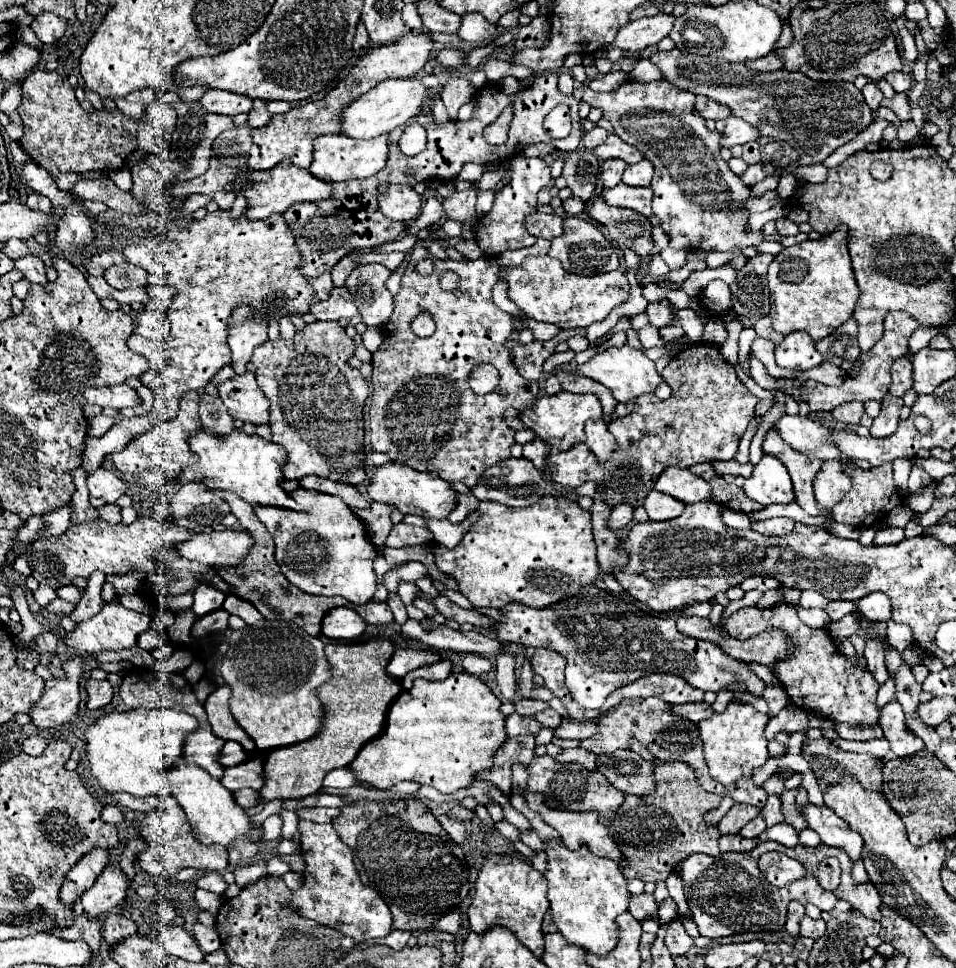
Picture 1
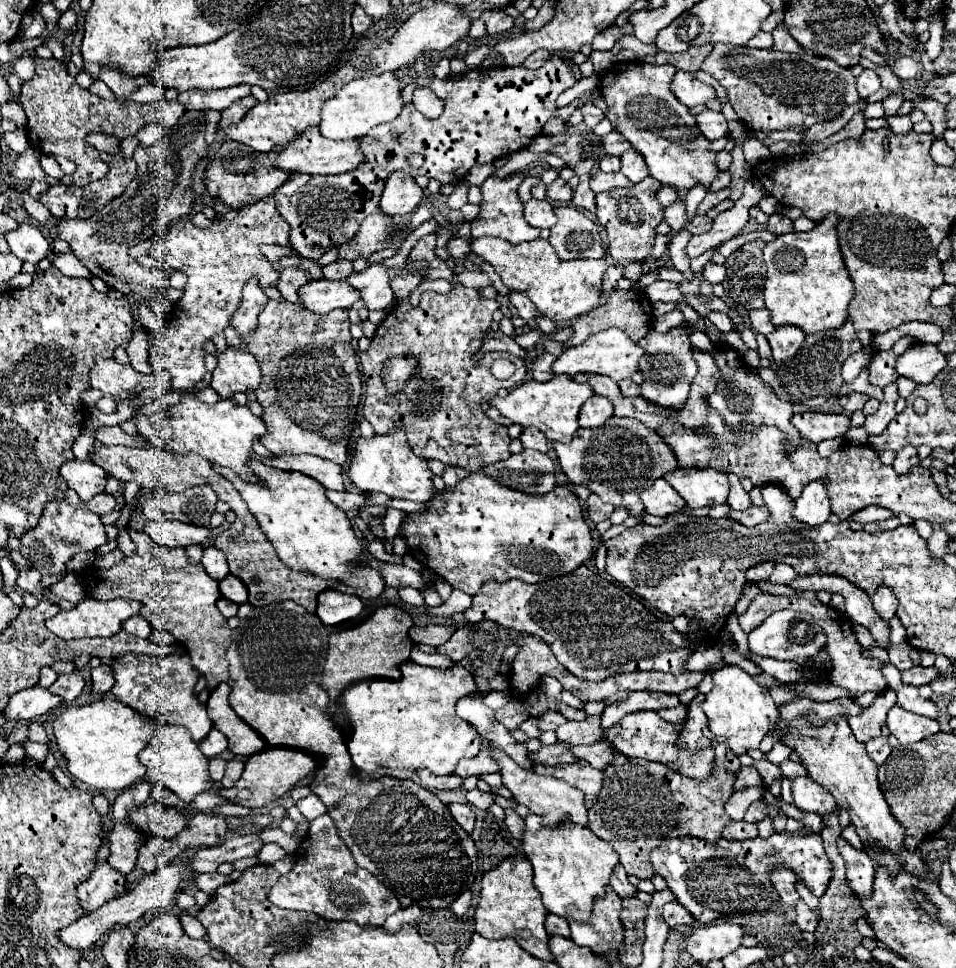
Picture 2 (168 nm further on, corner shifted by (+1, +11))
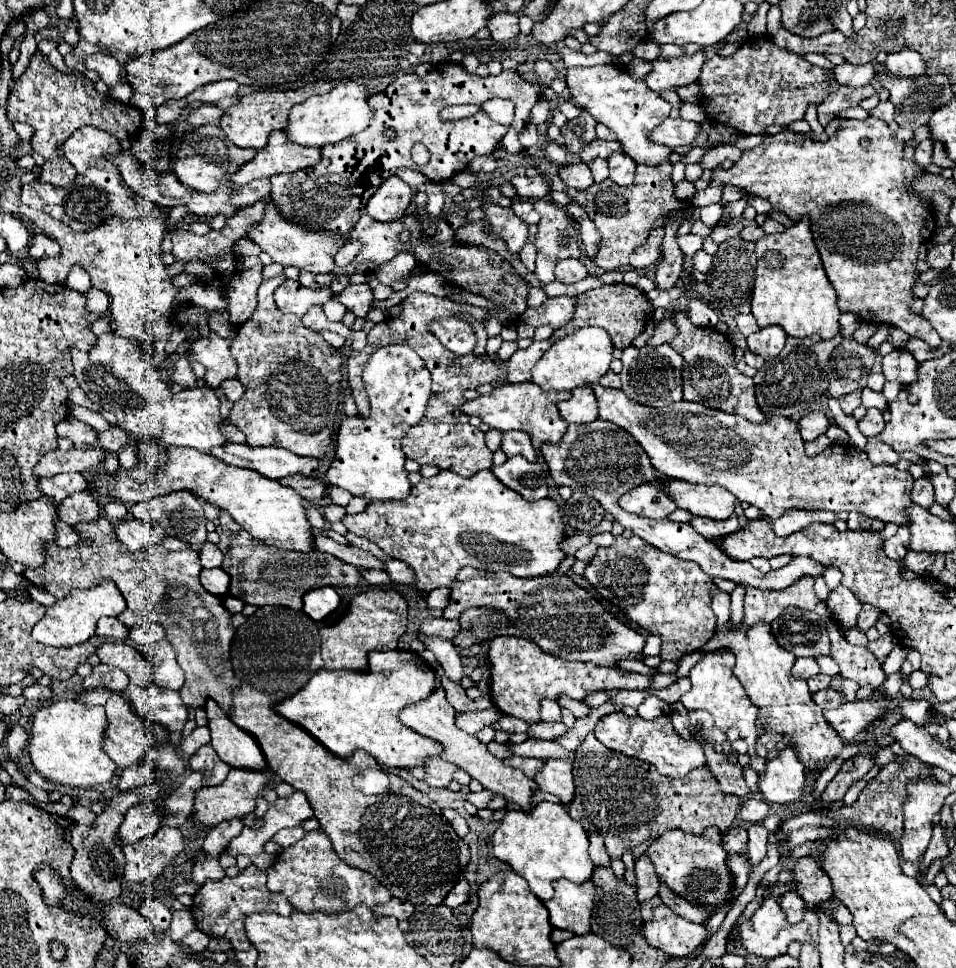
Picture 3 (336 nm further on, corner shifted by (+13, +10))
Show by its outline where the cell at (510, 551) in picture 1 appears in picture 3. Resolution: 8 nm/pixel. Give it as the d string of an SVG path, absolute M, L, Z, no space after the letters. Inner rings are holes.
M440 470L436 476L422 478L416 486L412 486L410 494L404 500L368 502L364 512L346 514L342 522L348 532L368 538L370 542L378 544L390 558L408 564L416 574L416 588L422 592L432 592L440 586L450 588L456 580L458 570L464 566L486 572L504 570L518 578L534 578L556 572L558 564L564 560L564 552L558 544L566 536L566 532L558 504L550 498L530 504L528 500L520 498L520 494L504 486L492 470L478 472L472 478L460 478L458 474Z

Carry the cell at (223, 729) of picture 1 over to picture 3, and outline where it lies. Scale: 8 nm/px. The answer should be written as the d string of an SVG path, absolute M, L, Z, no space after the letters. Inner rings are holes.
M214 700L206 702L206 714L208 714L208 728L212 732L210 744L224 762L228 762L232 768L242 770L268 768L266 758L254 736L238 728Z

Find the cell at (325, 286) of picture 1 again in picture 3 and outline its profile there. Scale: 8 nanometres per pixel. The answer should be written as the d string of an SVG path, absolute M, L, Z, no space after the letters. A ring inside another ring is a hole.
M242 238L242 240L236 240L236 254L238 256L258 256L260 248L248 238Z

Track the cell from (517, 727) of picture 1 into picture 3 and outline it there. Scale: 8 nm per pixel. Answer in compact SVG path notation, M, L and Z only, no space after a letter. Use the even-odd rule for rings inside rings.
M498 708L476 710L476 712L458 712L456 714L456 726L468 734L476 734L484 726L492 726L492 722L496 722L498 716L500 716Z

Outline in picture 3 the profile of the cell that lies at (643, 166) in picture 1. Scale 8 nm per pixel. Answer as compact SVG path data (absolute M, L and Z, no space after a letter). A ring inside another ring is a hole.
M622 150L620 152L614 152L610 158L608 158L608 168L610 168L610 178L618 184L618 186L628 186L634 182L634 168L636 168L636 162L624 154Z

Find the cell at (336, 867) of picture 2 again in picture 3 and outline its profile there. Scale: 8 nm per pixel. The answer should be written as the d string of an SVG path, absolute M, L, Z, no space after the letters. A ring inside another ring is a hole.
M322 830L308 832L302 840L284 848L278 854L276 862L266 870L266 874L268 874L268 888L272 892L284 894L294 908L306 914L318 910L340 912L356 904L366 904L368 908L372 908L380 902L388 902L388 898L392 896L384 886L380 886L380 882L372 874L342 862L334 852L332 842Z

